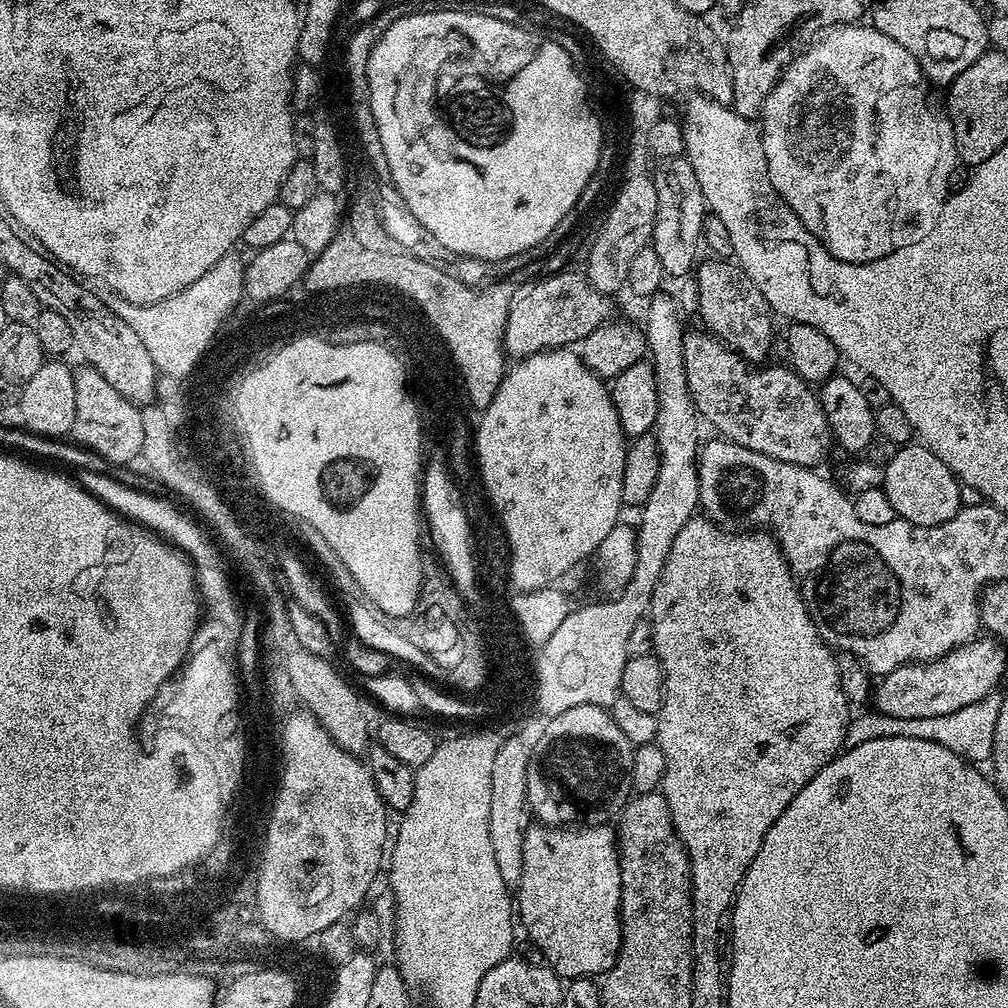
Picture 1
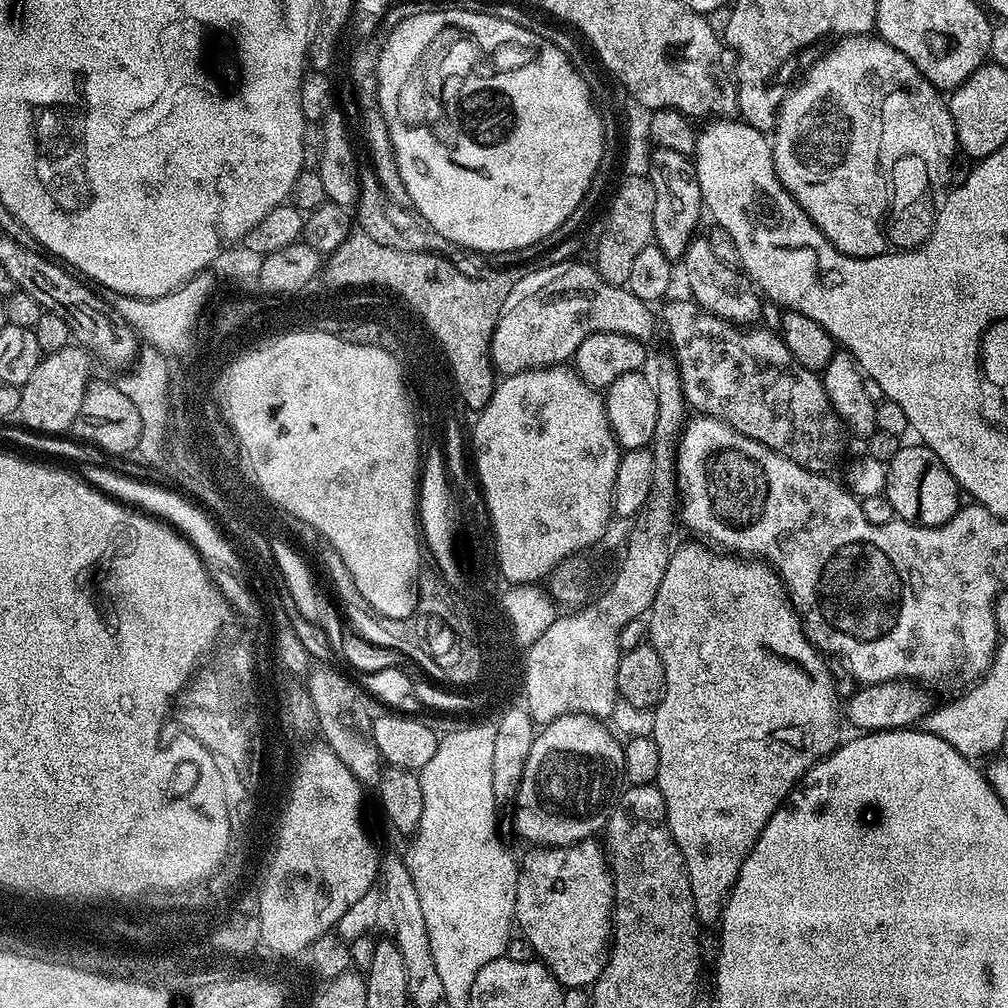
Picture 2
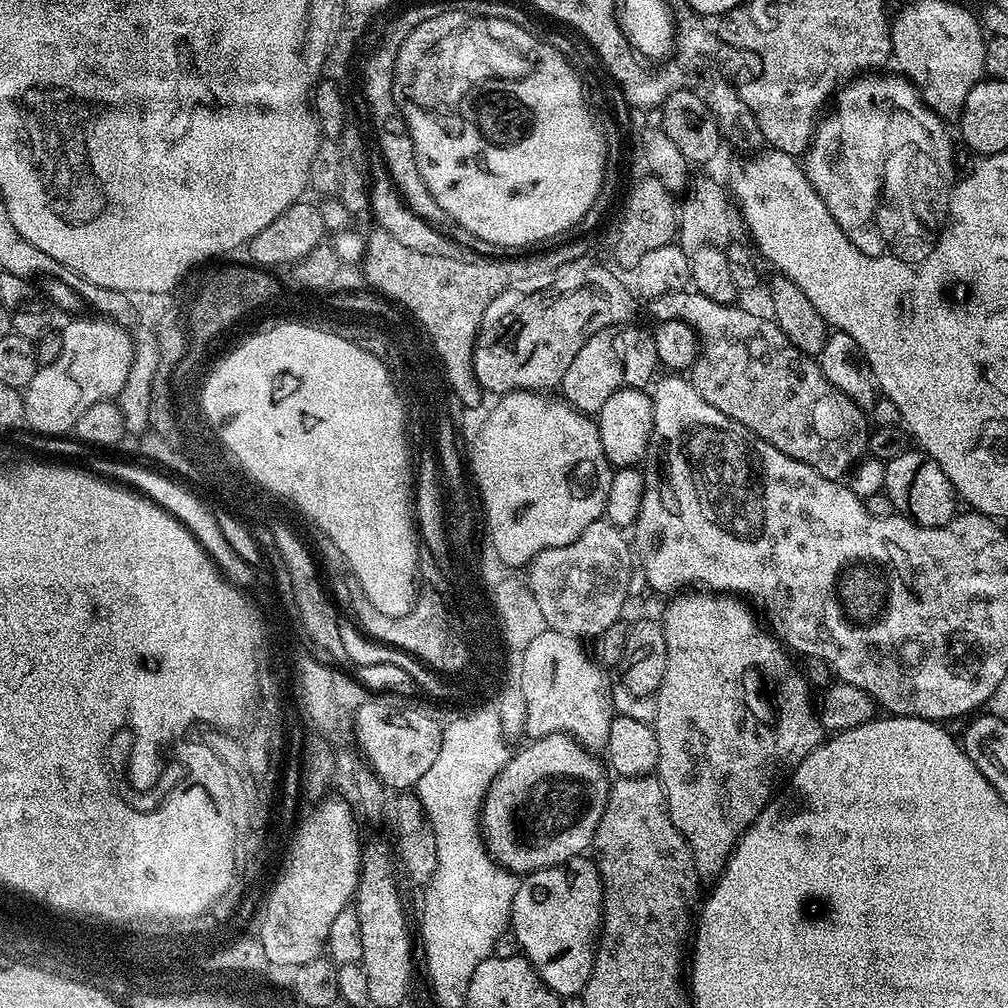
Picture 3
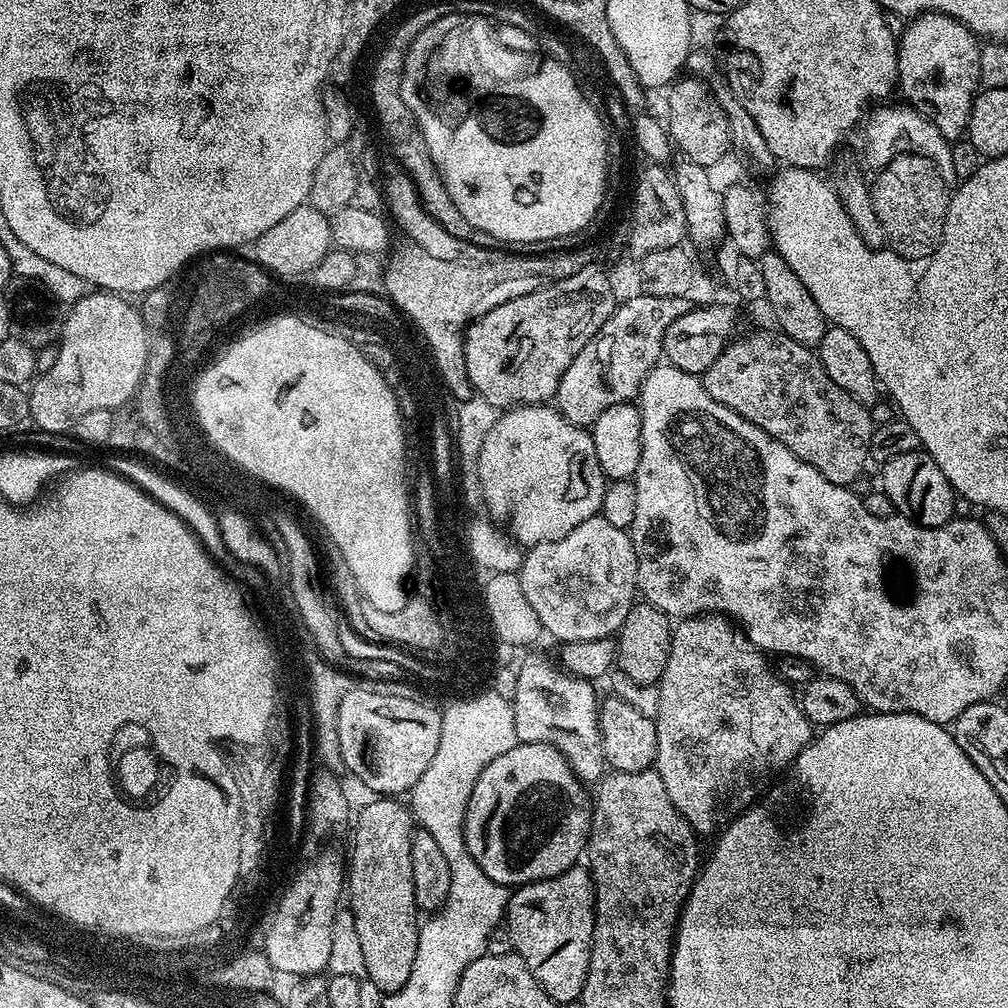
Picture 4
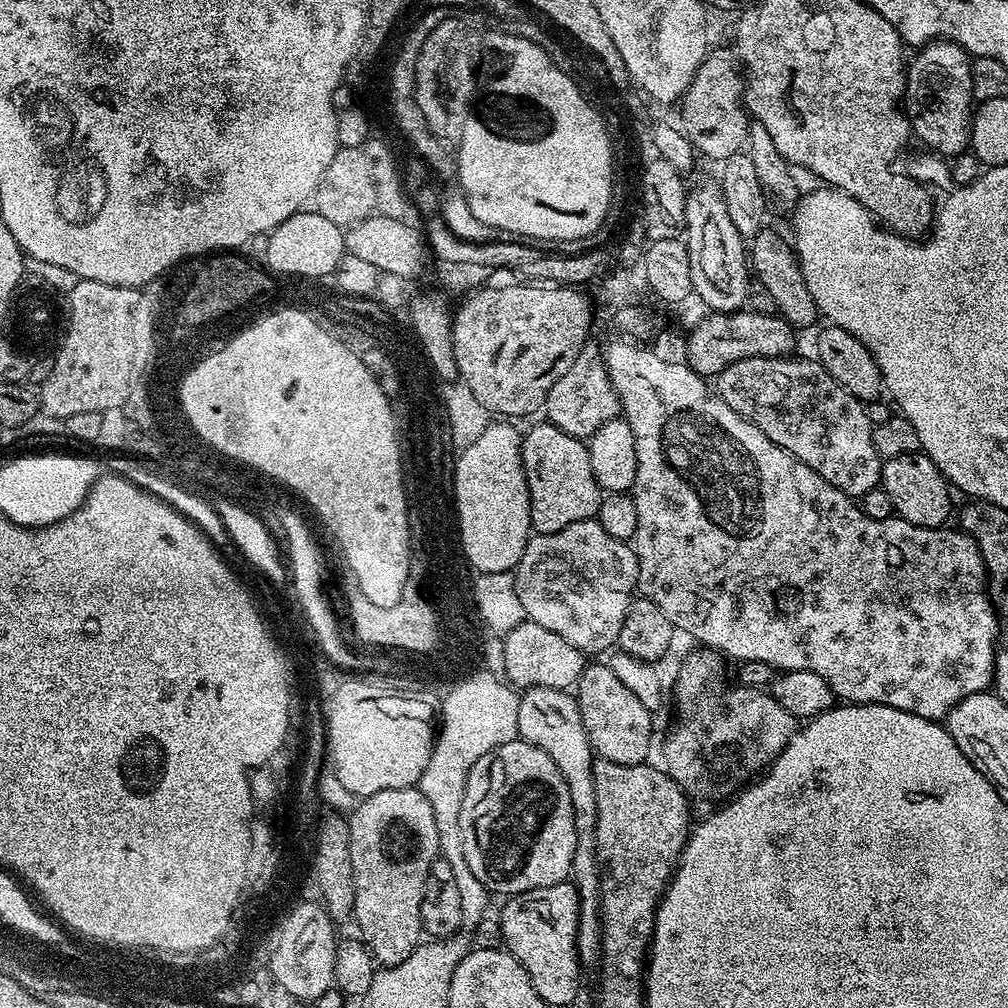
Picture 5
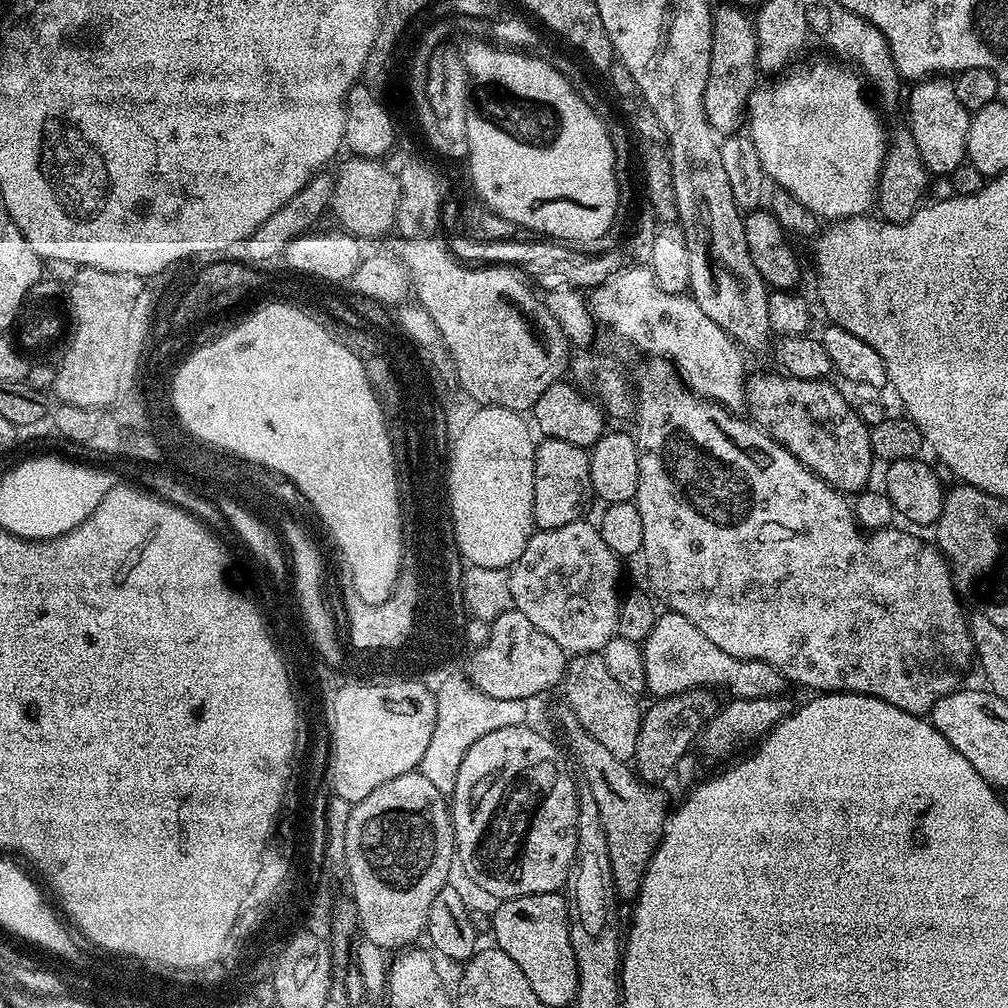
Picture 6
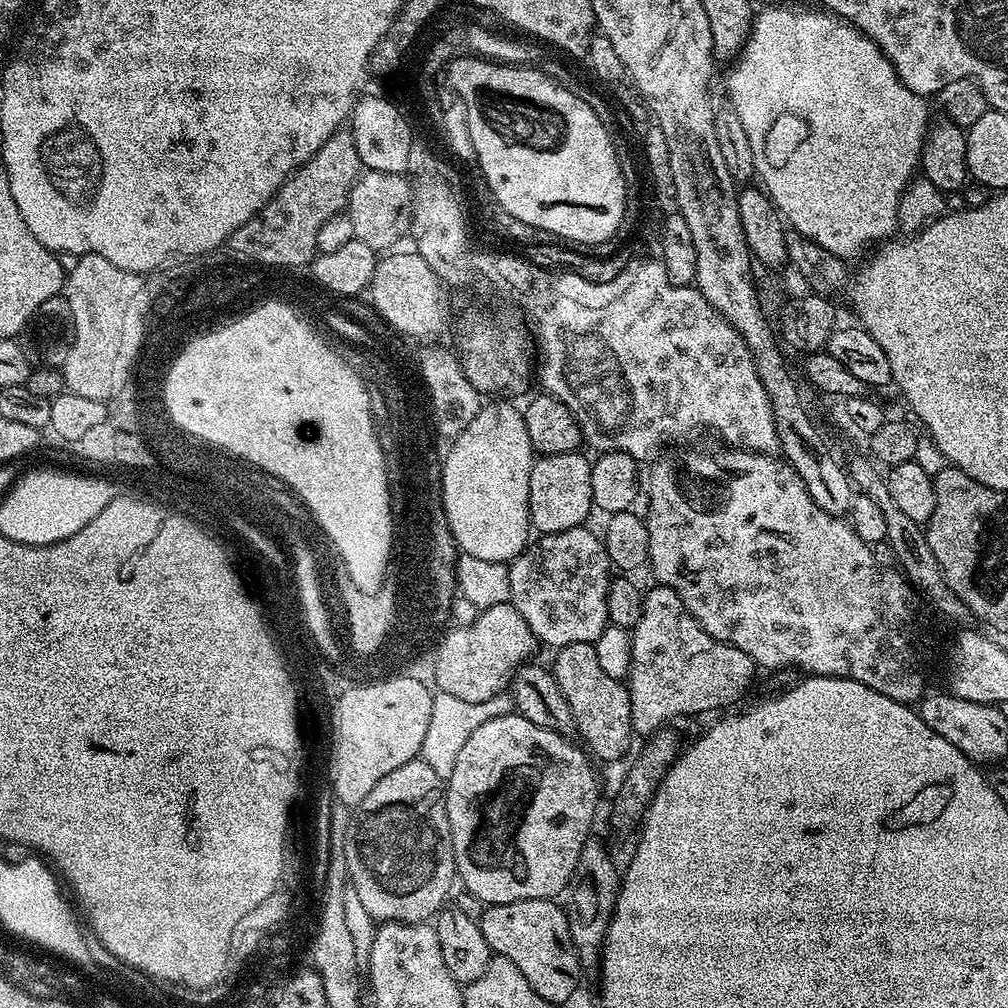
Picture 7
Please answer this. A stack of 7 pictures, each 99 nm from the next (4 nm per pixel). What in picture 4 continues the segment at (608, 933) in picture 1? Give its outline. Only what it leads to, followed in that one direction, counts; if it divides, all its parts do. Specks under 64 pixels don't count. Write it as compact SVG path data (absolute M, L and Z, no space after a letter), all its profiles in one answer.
M584 866L571 868L554 878L521 884L508 897L506 928L508 924L508 936L512 939L511 951L520 956L526 966L530 966L530 974L534 974L534 978L546 990L546 994L550 994L557 1006L567 1006L570 1002L579 1000L582 994L590 966L595 921L596 887L591 872Z

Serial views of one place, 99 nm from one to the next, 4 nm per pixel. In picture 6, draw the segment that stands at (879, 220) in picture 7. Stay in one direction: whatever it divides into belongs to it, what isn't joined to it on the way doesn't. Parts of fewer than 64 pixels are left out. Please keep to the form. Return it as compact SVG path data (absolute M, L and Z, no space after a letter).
M824 59L828 60L793 67L784 74L789 76L781 75L776 78L781 80L773 84L761 83L754 87L748 95L746 132L758 152L767 179L776 188L785 188L813 216L824 222L835 222L873 211L890 136L884 133L884 124L875 106L864 97L865 85L861 77L835 59Z

